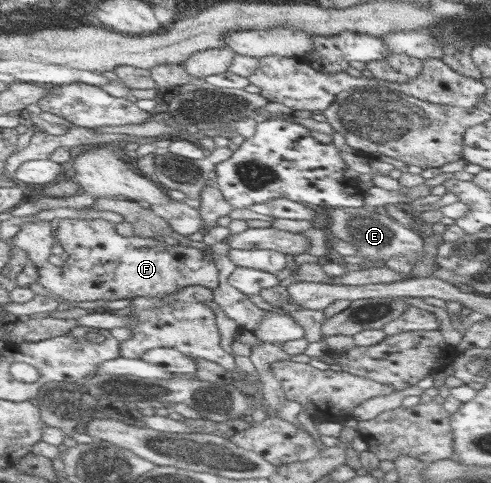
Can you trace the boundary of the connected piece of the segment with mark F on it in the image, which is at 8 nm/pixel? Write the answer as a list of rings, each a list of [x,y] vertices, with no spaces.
[[[59,220],[54,239],[61,245],[69,258],[55,270],[38,274],[36,283],[52,297],[59,297],[61,301],[74,304],[76,302],[91,302],[96,300],[113,301],[133,299],[136,297],[162,298],[187,286],[201,286],[213,291],[218,286],[218,272],[209,255],[195,248],[188,248],[179,243],[177,246],[168,246],[159,238],[142,238],[131,235],[124,237],[116,233],[109,221],[101,220]]]

